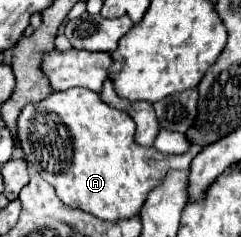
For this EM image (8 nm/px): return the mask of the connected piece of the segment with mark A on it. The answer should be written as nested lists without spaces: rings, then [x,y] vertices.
[[[90,89],[52,91],[46,99],[30,103],[18,115],[18,143],[26,161],[54,189],[68,207],[82,209],[104,221],[130,219],[140,213],[150,189],[172,169],[188,169],[200,151],[194,145],[184,155],[164,155],[154,147],[142,147],[134,141],[136,123],[126,111],[114,109],[102,101],[100,93]]]

